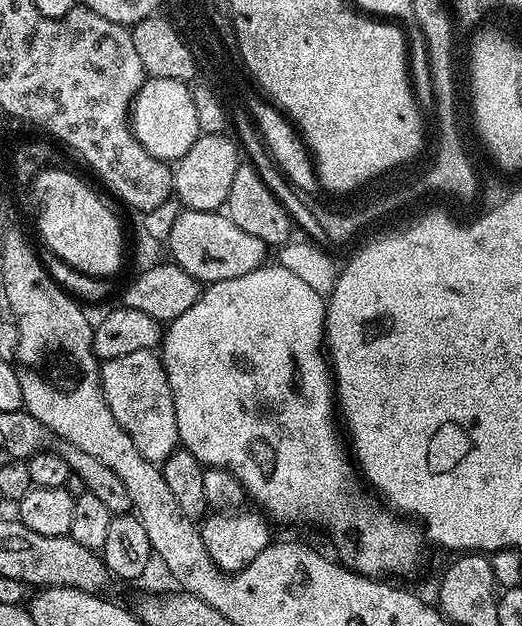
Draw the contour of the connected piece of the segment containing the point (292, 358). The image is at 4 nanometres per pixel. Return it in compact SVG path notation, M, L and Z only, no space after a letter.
M265 264L257 268L256 270L251 270L246 272L242 276L238 276L234 280L222 280L221 282L214 282L203 287L200 298L194 304L194 308L189 308L186 312L182 312L182 316L178 316L173 322L167 323L166 329L162 334L162 357L164 360L164 367L168 373L168 379L170 380L170 388L172 389L172 395L174 396L174 412L178 416L178 436L180 437L180 446L185 450L189 450L194 457L196 457L199 462L203 462L205 467L217 466L223 470L228 470L234 476L238 476L238 480L244 485L245 495L249 499L252 498L257 502L255 505L259 507L261 511L273 523L276 522L313 522L316 526L325 526L328 529L328 534L332 537L332 542L336 545L335 557L339 559L343 565L347 566L348 569L356 571L358 574L366 574L369 578L379 579L381 576L392 576L388 574L412 574L416 570L416 557L420 554L420 549L426 546L426 538L423 533L407 517L397 516L391 509L385 508L379 501L371 502L368 498L363 498L360 495L360 490L356 487L356 478L358 482L358 470L354 465L353 459L350 457L349 451L346 449L345 439L342 437L341 427L338 425L332 417L337 417L337 401L336 401L336 391L334 389L334 375L330 369L329 359L326 357L326 327L324 325L324 315L326 313L326 298L325 295L314 292L314 288L308 287L299 276L294 276L294 272L290 272L286 268L282 268L279 264Z

